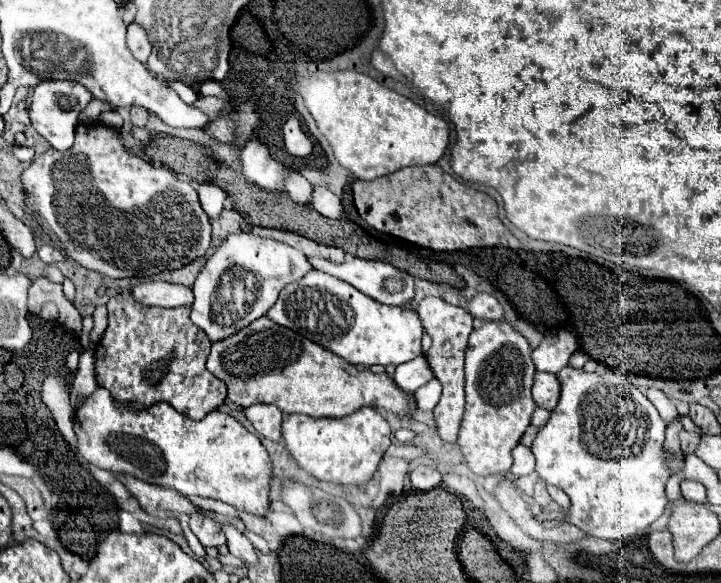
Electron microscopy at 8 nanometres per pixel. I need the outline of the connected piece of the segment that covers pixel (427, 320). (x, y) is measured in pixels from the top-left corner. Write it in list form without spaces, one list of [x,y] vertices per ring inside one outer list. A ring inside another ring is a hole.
[[[435,296],[423,298],[419,302],[419,306],[417,306],[417,314],[421,316],[425,332],[429,332],[431,338],[433,338],[433,344],[431,344],[429,352],[425,354],[425,358],[431,364],[431,370],[433,370],[435,378],[443,386],[443,396],[441,396],[439,404],[433,410],[437,432],[439,432],[441,440],[455,444],[457,442],[459,424],[461,424],[461,418],[463,418],[463,408],[465,408],[463,360],[465,360],[467,338],[469,338],[469,334],[473,330],[473,318],[471,318],[471,314],[467,310],[463,310],[459,306],[453,306],[453,304],[441,300],[441,298],[435,298]]]

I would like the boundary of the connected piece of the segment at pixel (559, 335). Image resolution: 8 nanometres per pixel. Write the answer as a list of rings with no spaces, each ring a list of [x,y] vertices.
[[[557,330],[543,338],[543,342],[531,352],[533,364],[539,372],[559,372],[567,366],[569,356],[579,348],[577,338],[567,330]]]

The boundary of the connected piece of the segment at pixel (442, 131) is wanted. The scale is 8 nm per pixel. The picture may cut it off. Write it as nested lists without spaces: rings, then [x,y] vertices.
[[[353,70],[317,72],[309,78],[309,84],[303,86],[299,92],[311,116],[317,120],[321,134],[329,140],[337,162],[343,168],[347,168],[355,178],[373,180],[379,176],[393,174],[405,166],[437,164],[449,146],[449,124],[443,118],[429,114],[423,106],[397,94],[395,90],[385,88],[383,84],[369,78],[367,74]]]

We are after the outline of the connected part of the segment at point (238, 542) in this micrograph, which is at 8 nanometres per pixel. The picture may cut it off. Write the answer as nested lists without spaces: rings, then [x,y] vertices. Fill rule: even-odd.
[[[213,518],[213,520],[221,526],[221,530],[223,530],[225,538],[227,538],[229,552],[231,552],[233,556],[237,556],[237,558],[245,560],[245,562],[247,562],[247,566],[257,564],[257,554],[255,554],[255,548],[253,548],[253,546],[251,546],[251,542],[243,536],[243,532],[239,532],[239,530],[237,530],[235,526],[231,526],[229,522],[217,520],[217,518]]]

